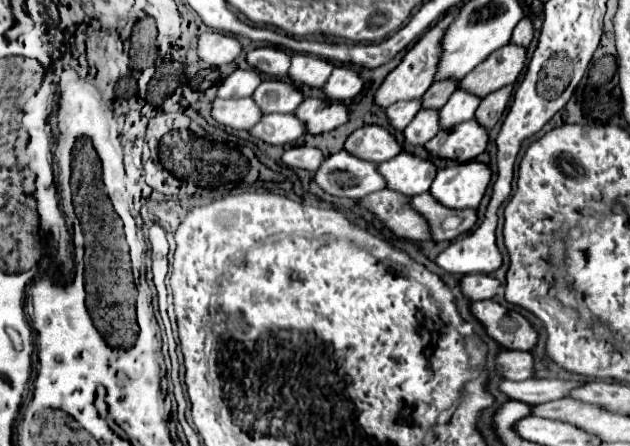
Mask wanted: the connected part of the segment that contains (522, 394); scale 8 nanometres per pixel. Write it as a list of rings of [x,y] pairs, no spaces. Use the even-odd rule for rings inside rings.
[[[525,379],[525,381],[501,381],[499,391],[513,401],[539,405],[561,399],[565,397],[565,393],[569,393],[579,385],[581,383],[561,381],[561,379]]]

